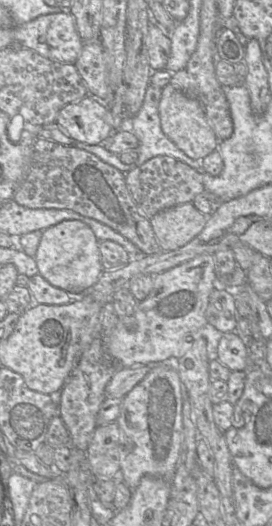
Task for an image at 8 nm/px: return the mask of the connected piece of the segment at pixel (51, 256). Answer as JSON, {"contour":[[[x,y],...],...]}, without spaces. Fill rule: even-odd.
{"contour":[[[78,220],[62,221],[43,230],[34,257],[38,273],[51,285],[68,294],[89,292],[104,271],[98,242],[92,230]]]}

